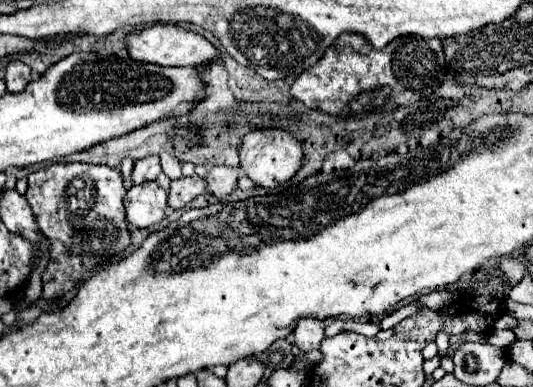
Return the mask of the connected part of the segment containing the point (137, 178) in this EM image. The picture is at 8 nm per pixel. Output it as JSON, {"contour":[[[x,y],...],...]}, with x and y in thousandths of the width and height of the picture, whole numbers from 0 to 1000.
{"contour":[[[296,401],[263,411],[251,421],[251,442],[248,442],[248,473],[251,478],[266,478],[278,468],[293,468],[293,457],[300,452],[300,411]]]}

